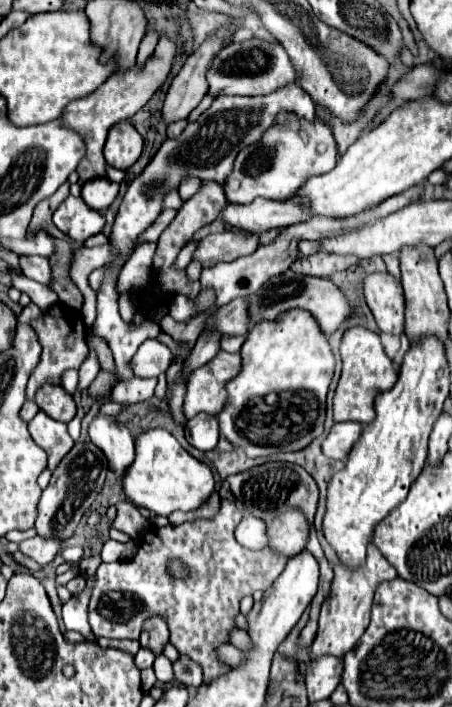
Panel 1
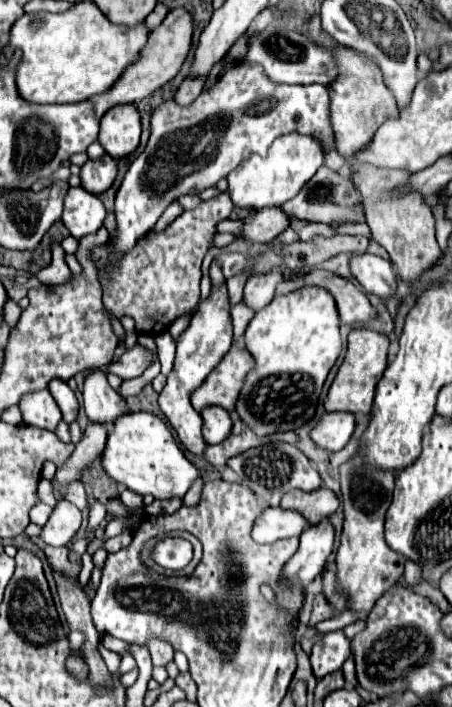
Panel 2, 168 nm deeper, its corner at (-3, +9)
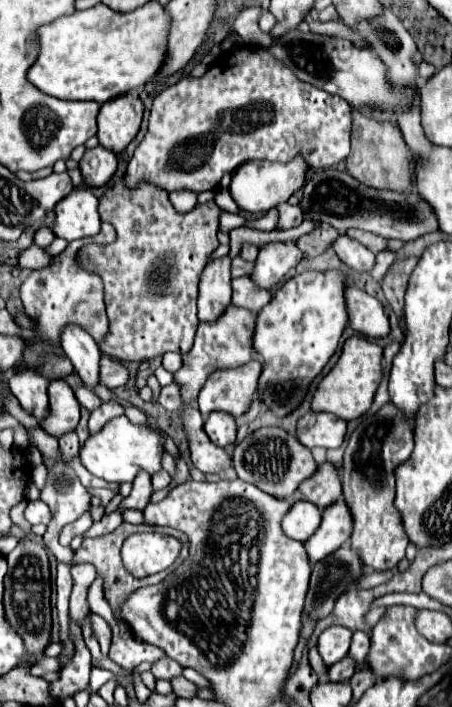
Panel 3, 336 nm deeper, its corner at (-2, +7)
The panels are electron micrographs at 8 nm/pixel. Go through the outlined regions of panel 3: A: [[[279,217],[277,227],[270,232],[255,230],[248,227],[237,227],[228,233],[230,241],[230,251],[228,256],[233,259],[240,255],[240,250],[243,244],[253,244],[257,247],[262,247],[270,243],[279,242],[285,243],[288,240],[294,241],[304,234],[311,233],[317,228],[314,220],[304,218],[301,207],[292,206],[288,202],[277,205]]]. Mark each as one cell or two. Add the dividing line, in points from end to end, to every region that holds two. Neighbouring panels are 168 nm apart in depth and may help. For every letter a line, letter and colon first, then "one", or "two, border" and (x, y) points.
A: two, border (304, 218), (296, 226), (275, 230)

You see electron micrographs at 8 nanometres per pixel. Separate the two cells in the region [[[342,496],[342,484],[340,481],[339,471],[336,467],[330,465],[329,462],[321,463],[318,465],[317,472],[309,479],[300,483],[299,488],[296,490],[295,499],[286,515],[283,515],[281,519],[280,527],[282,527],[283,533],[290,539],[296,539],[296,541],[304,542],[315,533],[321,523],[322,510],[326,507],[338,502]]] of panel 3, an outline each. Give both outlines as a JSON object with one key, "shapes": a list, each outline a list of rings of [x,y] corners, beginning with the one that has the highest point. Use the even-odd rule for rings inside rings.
{"shapes":[[[[329,462],[318,465],[317,472],[300,483],[295,499],[313,503],[320,510],[338,502],[342,496],[339,471]]],[[[293,499],[286,515],[281,519],[280,527],[290,539],[304,542],[319,528],[321,516],[322,510],[313,503]]]]}

